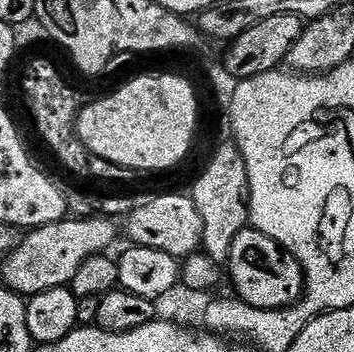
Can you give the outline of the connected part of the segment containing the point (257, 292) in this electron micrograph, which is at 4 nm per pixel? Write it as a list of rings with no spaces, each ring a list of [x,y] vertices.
[[[248,228],[237,232],[233,248],[225,263],[229,282],[235,285],[243,306],[252,306],[254,310],[283,310],[294,306],[303,296],[303,269],[301,264],[287,250],[280,248],[276,242],[269,240],[261,231]]]

